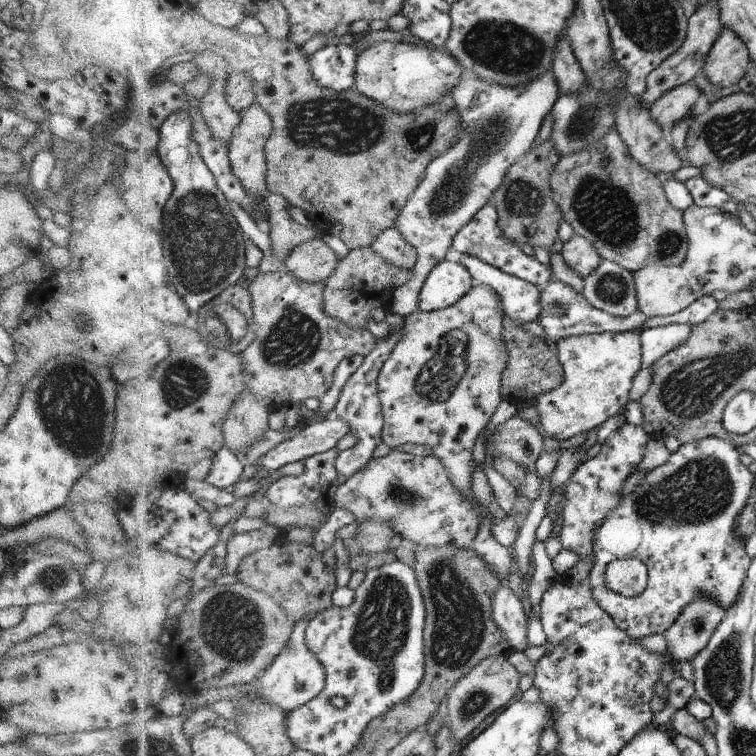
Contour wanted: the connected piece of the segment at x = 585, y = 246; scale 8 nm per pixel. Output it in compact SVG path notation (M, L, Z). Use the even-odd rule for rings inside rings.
M576 234L563 244L560 254L566 266L572 268L580 278L592 274L602 261L596 246L590 240Z

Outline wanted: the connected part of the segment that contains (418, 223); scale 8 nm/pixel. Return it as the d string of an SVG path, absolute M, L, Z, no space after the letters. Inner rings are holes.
M464 71L456 86L452 88L451 94L461 120L457 140L444 154L434 158L425 170L424 180L413 189L413 194L408 196L405 206L396 213L398 218L394 227L398 228L398 232L401 232L418 252L411 277L393 292L389 305L389 313L397 313L403 317L419 310L418 296L428 273L445 258L457 232L490 202L494 192L501 187L505 176L509 174L509 168L528 154L532 142L535 142L534 138L542 118L552 110L560 97L558 80L554 80L551 71L544 72L542 76L524 86L514 88L480 80L474 72Z

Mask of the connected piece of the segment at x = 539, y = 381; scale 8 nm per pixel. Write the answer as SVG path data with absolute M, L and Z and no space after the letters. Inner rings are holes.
M503 318L504 346L508 355L508 366L502 374L502 399L508 403L535 404L536 396L562 384L563 370L557 357L557 343L526 332L522 324L518 320Z

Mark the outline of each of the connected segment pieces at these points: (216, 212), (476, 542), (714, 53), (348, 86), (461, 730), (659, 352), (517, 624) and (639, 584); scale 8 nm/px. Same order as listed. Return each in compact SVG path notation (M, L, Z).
M191 108L189 112L186 110L174 112L170 115L164 124L162 124L162 128L160 128L161 134L161 142L158 150L156 152L162 158L164 165L169 169L170 175L173 177L175 183L175 192L172 194L172 198L168 202L168 205L165 209L165 218L163 219L163 246L165 251L165 260L167 261L167 266L171 275L171 283L177 288L179 294L184 297L184 300L188 303L190 310L196 314L198 312L202 312L202 308L208 306L212 300L216 300L220 294L224 294L228 288L233 287L242 276L244 276L244 272L247 271L246 267L246 239L244 237L245 230L241 227L241 224L238 224L238 220L236 220L236 216L234 216L234 212L232 212L232 206L230 206L231 200L226 196L226 193L220 188L218 182L216 182L216 175L212 174L212 169L208 168L208 164L204 162L204 158L202 158L202 149L200 144L194 140L194 122L192 119L195 118L194 108Z
M492 520L480 522L477 536L474 536L472 540L472 548L480 558L484 558L484 564L490 566L498 574L500 580L506 580L510 576L512 551L495 540L490 531L491 525Z
M725 29L705 60L706 78L715 87L730 90L744 77L748 62L750 56L744 42L732 30Z
M341 43L322 47L309 60L324 88L348 92L356 87L359 56L356 46Z
M498 654L478 663L469 675L463 676L460 682L449 691L448 713L445 716L444 726L452 730L452 738L456 740L454 749L461 748L462 742L470 738L472 730L478 728L486 716L506 706L518 690L520 676L521 674L508 662L507 656Z
M675 323L644 329L639 334L642 368L652 366L663 355L683 344L690 337L691 326Z
M498 586L492 594L493 617L509 641L511 652L525 652L528 646L527 615L518 596L508 586Z
M625 558L615 560L609 564L609 570L606 571L606 588L608 590L621 591L622 596L635 597L640 596L647 587L647 566L637 558Z

